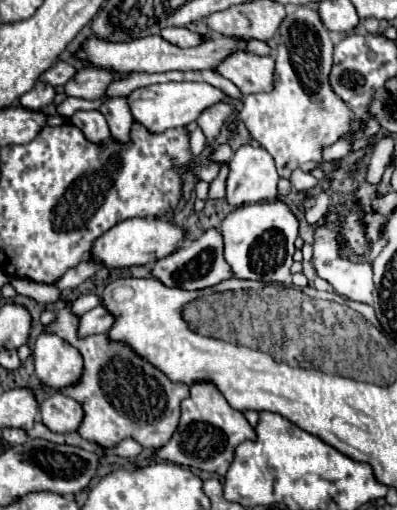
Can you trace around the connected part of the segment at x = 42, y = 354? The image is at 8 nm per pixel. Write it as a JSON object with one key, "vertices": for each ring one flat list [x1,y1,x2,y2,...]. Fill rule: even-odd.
{"vertices":[[41,332,37,338,33,362,37,378,51,388,63,388,77,382,83,370,83,358,79,350,51,332]]}

